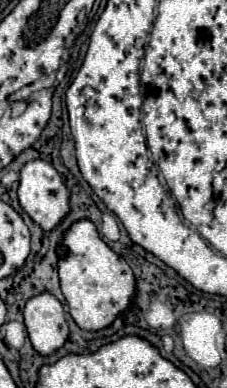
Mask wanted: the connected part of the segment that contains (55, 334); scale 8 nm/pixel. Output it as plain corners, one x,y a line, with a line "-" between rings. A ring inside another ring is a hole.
45,290
29,298
23,316
25,316
29,340
39,354
43,356
53,354
57,348
65,344
69,336
65,310
63,304
51,292

